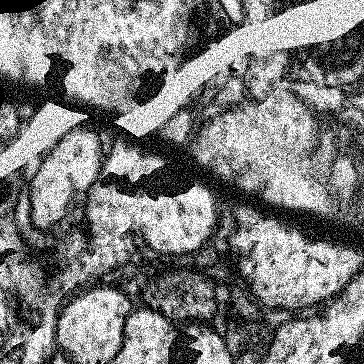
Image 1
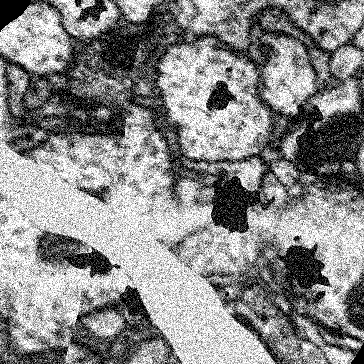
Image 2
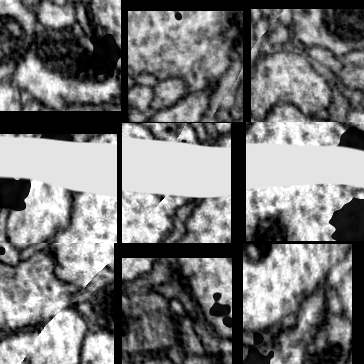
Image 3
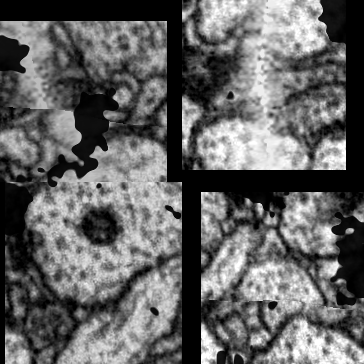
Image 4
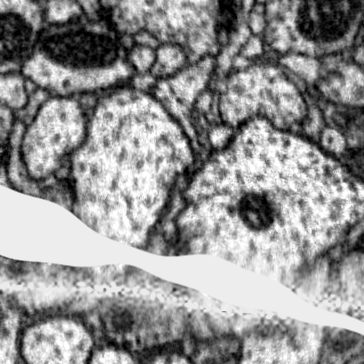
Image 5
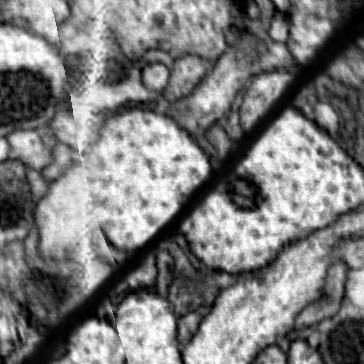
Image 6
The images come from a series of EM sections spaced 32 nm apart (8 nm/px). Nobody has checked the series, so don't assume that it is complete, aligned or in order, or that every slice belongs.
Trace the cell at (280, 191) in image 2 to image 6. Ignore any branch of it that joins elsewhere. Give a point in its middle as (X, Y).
(187, 73)

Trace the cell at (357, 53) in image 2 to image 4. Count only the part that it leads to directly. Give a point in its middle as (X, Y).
(20, 150)

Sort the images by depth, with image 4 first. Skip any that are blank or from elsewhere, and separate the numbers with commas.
4, 6, 1, 5, 3, 2

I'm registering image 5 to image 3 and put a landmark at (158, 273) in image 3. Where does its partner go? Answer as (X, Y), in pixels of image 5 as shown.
(153, 246)

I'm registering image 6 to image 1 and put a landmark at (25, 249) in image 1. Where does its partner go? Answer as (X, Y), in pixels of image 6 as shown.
(37, 270)

